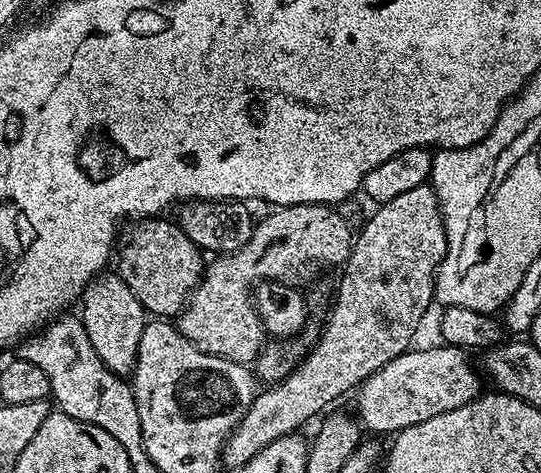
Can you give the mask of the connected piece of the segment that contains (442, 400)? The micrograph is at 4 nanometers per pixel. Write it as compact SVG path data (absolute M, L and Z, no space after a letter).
M437 343L434 349L413 347L391 359L387 367L375 371L375 375L368 377L356 390L355 413L360 424L373 435L396 435L407 427L415 427L415 423L427 423L427 419L443 415L443 411L455 411L455 407L471 403L482 389L469 357L464 349Z

